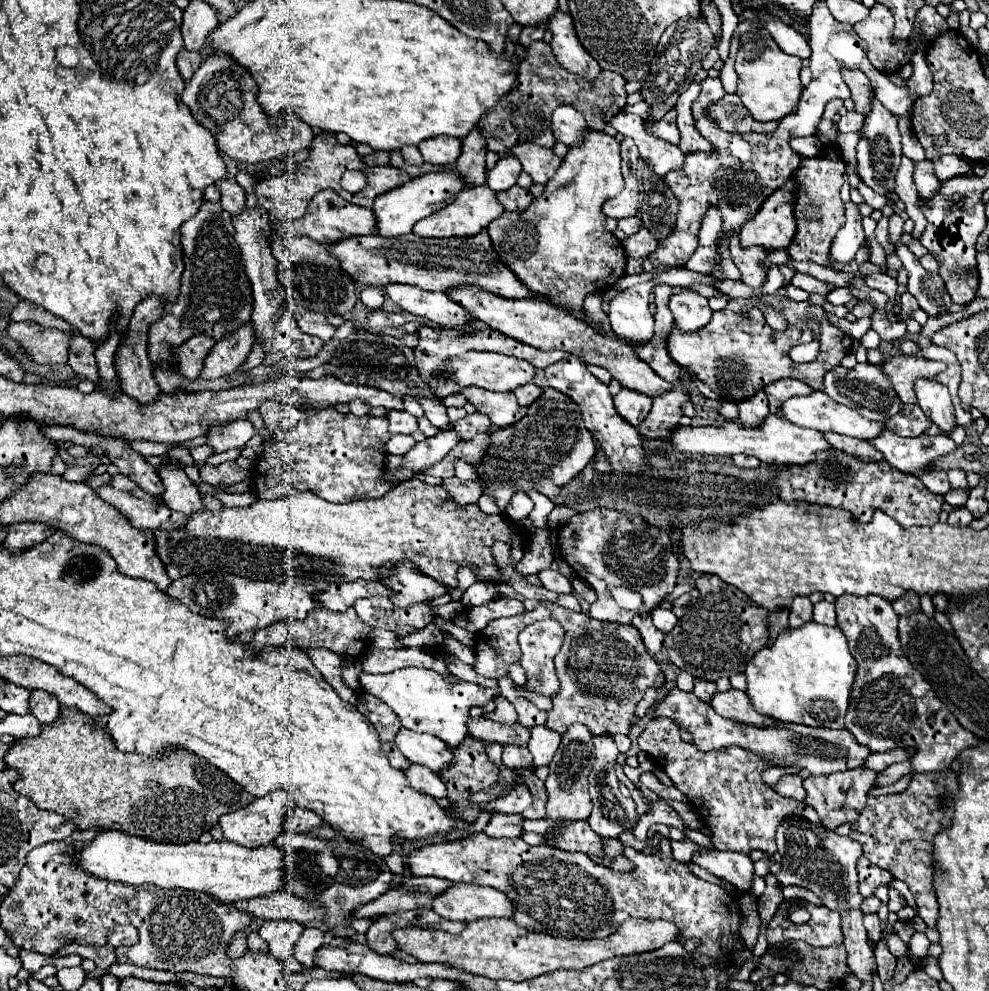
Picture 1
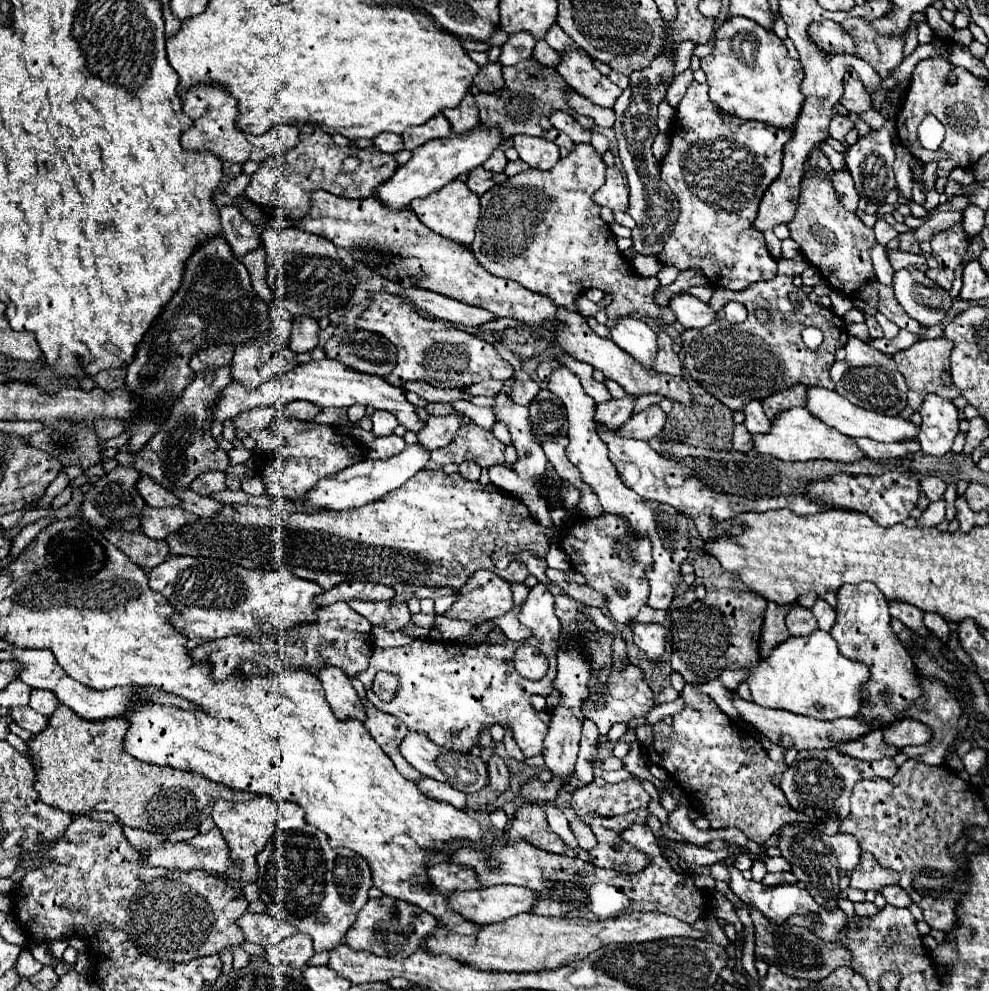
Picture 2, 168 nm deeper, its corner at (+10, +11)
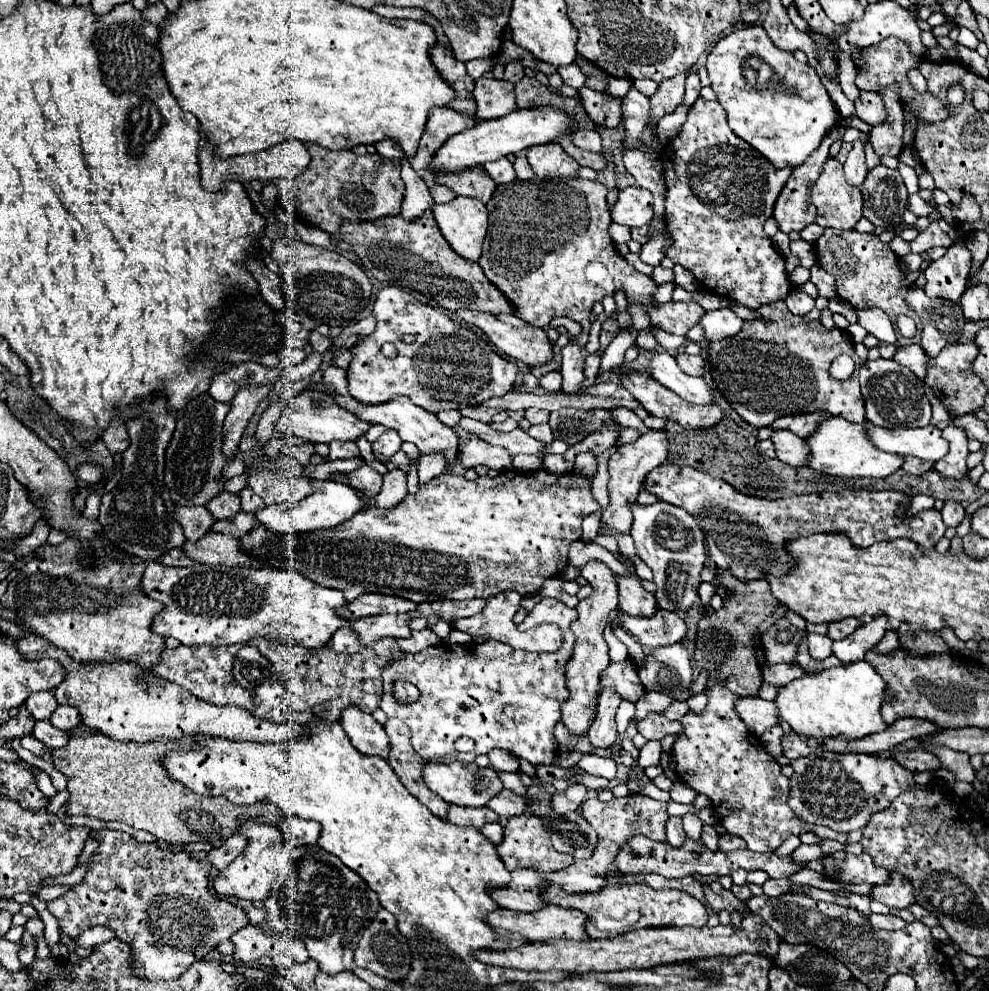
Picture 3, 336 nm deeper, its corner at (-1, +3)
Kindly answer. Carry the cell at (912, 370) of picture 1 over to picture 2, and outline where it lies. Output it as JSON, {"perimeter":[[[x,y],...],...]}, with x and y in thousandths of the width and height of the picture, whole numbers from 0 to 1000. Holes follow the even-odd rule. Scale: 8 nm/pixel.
{"perimeter":[[[947,340],[947,342],[931,342],[923,350],[919,350],[915,354],[903,358],[905,366],[909,368],[909,374],[913,376],[915,384],[917,384],[917,391],[919,391],[917,405],[919,405],[919,411],[923,415],[929,415],[931,409],[933,409],[933,405],[935,405],[935,401],[941,399],[941,397],[945,397],[945,399],[949,399],[953,403],[960,403],[960,405],[964,405],[964,403],[968,403],[972,399],[972,395],[964,386],[956,388],[951,384],[951,378],[956,374],[960,374],[960,358],[962,358],[962,352],[964,352],[962,342]]]}

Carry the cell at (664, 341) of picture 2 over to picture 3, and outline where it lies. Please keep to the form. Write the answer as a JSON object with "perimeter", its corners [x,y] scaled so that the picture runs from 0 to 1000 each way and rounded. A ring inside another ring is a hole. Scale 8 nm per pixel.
{"perimeter":[[[684,358],[684,364],[688,368],[690,374],[694,374],[696,378],[702,378],[702,380],[708,380],[710,378],[710,368],[712,368],[712,360],[710,358]]]}

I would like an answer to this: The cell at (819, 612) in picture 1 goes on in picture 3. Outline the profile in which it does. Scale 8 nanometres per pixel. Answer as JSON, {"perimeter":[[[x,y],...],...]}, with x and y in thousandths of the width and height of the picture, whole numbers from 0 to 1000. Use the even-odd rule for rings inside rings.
{"perimeter":[[[851,625],[851,627],[843,627],[837,631],[837,641],[843,647],[849,647],[851,643],[857,643],[866,633],[870,631],[868,625]]]}

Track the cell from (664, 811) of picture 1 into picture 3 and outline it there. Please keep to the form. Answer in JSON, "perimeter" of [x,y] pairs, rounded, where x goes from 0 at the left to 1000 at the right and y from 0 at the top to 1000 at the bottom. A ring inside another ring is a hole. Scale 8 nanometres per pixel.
{"perimeter":[[[732,841],[726,847],[726,857],[728,859],[740,859],[740,857],[750,857],[750,855],[754,855],[754,849],[750,849],[748,845],[742,845],[738,841]]]}

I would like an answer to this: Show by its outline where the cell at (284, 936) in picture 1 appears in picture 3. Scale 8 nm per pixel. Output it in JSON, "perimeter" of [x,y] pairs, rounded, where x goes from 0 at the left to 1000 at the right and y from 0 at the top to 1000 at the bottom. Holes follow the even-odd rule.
{"perimeter":[[[249,933],[235,943],[239,954],[237,966],[245,972],[259,972],[263,968],[273,968],[277,974],[287,976],[295,970],[309,970],[309,954],[305,948],[287,946],[287,943],[269,943],[263,935]]]}

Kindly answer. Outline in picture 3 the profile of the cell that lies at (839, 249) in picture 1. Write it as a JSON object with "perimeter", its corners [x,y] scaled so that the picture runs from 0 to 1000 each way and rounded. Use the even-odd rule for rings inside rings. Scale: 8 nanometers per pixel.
{"perimeter":[[[870,142],[863,144],[855,164],[853,164],[853,177],[855,177],[855,183],[863,189],[870,189],[872,183],[876,181],[876,175],[878,175],[878,169],[876,169],[876,162],[874,162],[874,148]]]}

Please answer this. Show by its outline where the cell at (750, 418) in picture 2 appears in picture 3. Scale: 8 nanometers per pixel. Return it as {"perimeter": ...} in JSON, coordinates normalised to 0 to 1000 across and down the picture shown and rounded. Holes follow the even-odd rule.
{"perimeter":[[[783,433],[779,443],[781,443],[783,451],[785,451],[785,461],[791,467],[797,467],[801,471],[815,469],[817,453],[815,453],[815,447],[809,441],[805,441],[803,437],[799,437],[795,433]]]}

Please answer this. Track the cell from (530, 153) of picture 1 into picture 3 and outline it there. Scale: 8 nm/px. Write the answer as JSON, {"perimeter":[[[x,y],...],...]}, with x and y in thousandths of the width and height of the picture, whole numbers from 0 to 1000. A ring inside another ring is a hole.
{"perimeter":[[[564,144],[540,146],[532,158],[538,173],[548,181],[584,179],[584,164]]]}

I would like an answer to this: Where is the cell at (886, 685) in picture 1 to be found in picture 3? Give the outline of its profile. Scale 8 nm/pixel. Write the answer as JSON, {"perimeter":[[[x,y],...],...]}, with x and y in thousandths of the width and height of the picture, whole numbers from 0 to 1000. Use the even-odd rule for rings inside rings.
{"perimeter":[[[884,623],[880,629],[870,631],[861,641],[857,641],[851,647],[843,647],[841,659],[849,665],[849,669],[863,669],[874,665],[876,657],[888,651],[888,647],[894,643],[898,631],[898,623]]]}

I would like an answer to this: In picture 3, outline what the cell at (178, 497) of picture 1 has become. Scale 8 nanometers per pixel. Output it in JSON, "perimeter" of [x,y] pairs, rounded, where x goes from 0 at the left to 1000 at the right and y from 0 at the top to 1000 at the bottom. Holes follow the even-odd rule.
{"perimeter":[[[243,516],[237,524],[233,526],[216,526],[214,534],[220,536],[220,538],[233,538],[237,542],[245,542],[247,538],[251,538],[253,534],[257,534],[261,530],[257,518],[249,518],[249,516]]]}

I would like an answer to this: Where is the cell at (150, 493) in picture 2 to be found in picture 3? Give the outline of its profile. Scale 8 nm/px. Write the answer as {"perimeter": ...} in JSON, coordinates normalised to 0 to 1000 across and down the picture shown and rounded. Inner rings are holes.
{"perimeter":[[[178,510],[176,524],[184,530],[186,540],[192,546],[198,546],[204,540],[208,540],[216,528],[216,524],[212,522],[212,516],[206,512],[180,512]]]}

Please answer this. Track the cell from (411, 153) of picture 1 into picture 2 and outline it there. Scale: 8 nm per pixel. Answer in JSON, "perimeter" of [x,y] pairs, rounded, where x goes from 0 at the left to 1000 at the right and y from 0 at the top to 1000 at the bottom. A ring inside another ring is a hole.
{"perimeter":[[[383,134],[381,138],[377,138],[377,144],[387,154],[401,154],[401,152],[407,150],[405,138],[399,136],[399,134]]]}

